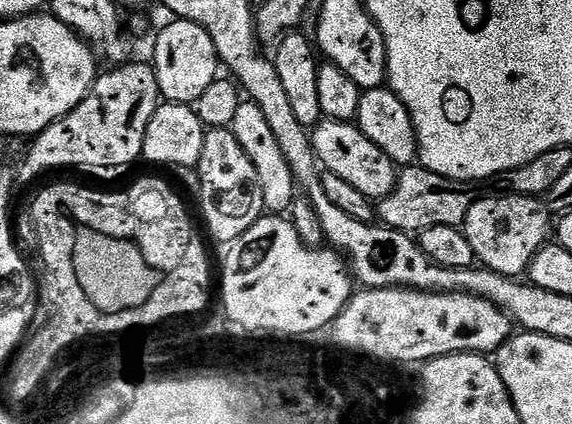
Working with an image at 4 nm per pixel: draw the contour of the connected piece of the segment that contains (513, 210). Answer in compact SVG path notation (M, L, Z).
M509 192L503 198L479 197L472 204L460 229L472 244L475 259L485 269L503 274L505 278L518 278L529 271L532 260L552 238L552 211L542 198L529 198Z

